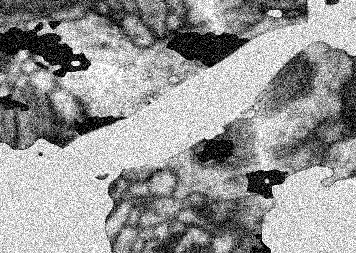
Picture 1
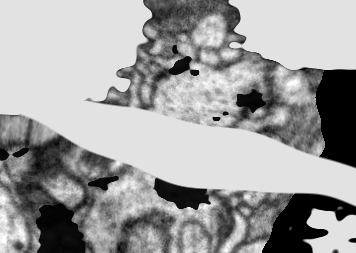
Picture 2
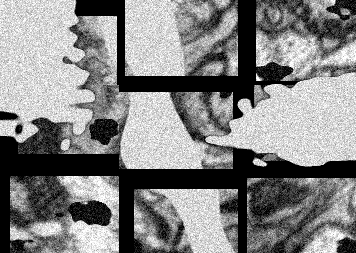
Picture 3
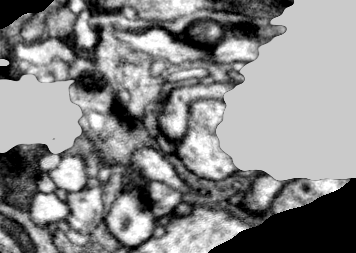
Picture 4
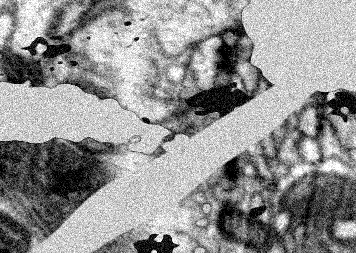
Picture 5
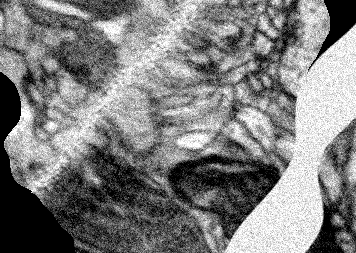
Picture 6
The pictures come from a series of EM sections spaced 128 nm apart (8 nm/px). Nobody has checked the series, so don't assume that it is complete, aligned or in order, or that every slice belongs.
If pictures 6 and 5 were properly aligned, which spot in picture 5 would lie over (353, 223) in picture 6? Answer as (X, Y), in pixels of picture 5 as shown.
(55, 31)

